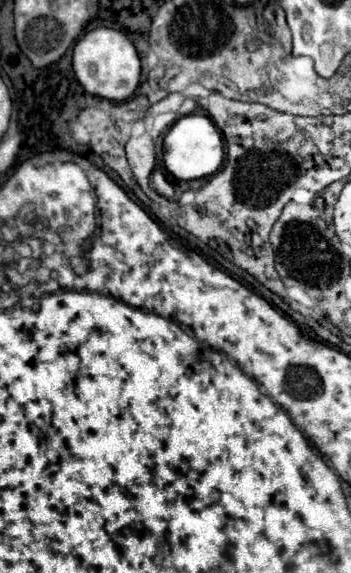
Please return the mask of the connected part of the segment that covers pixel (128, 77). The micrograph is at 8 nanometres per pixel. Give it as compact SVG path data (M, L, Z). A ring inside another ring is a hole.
M95 28L77 40L73 48L73 72L89 94L111 102L125 102L139 86L141 64L133 42L123 32L113 28Z

